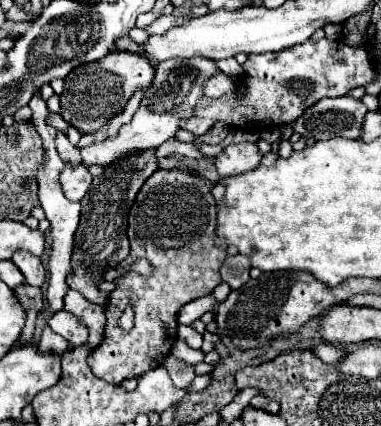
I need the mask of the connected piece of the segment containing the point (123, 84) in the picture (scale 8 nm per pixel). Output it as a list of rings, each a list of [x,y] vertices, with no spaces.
[[[112,52],[94,64],[82,64],[82,68],[74,68],[70,76],[64,80],[64,94],[60,96],[62,118],[76,126],[82,134],[100,130],[110,118],[120,114],[134,92],[146,90],[156,76],[156,68],[138,54],[132,52]]]

